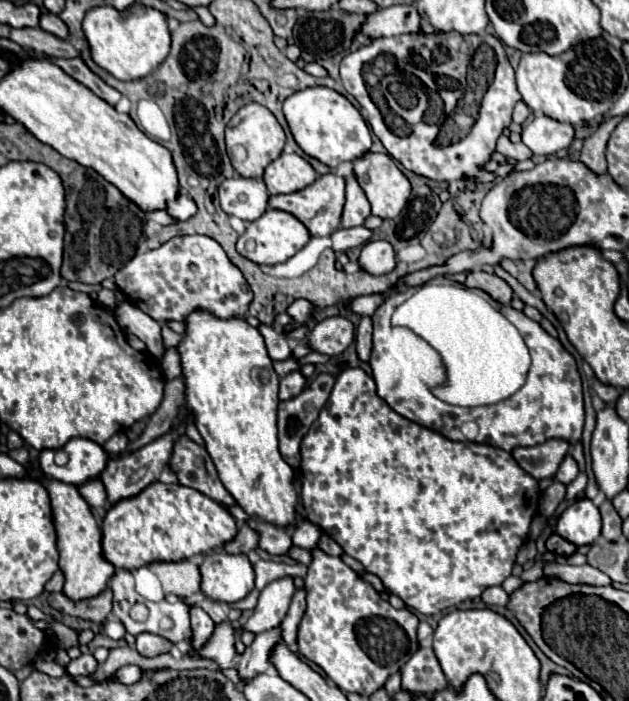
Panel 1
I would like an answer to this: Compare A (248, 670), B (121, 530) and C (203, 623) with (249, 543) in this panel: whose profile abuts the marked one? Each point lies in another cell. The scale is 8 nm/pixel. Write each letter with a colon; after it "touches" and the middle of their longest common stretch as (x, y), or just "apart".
A: apart
B: touches (231, 540)
C: apart

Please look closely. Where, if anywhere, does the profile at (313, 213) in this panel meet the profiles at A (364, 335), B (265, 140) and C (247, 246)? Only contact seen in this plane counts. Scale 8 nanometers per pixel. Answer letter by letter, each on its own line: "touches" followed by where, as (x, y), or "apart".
A: apart
B: apart
C: touches (293, 216)

